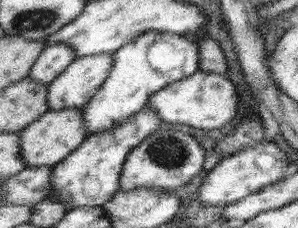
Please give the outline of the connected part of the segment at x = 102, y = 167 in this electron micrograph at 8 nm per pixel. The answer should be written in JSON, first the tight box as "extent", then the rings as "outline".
{"extent":[50,108,162,209],"outline":[[[143,108],[137,114],[120,122],[110,130],[88,134],[70,155],[52,166],[52,191],[50,198],[64,202],[68,209],[74,206],[102,206],[120,190],[120,171],[126,157],[148,135],[158,131],[162,118],[156,109]]]}

